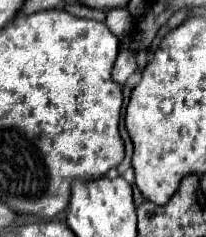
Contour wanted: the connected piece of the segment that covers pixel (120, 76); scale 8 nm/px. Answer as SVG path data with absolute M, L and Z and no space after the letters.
M123 47L117 55L115 67L113 67L113 81L117 81L119 85L123 85L127 81L127 77L131 73L137 71L137 61L135 61L135 53L129 47Z

